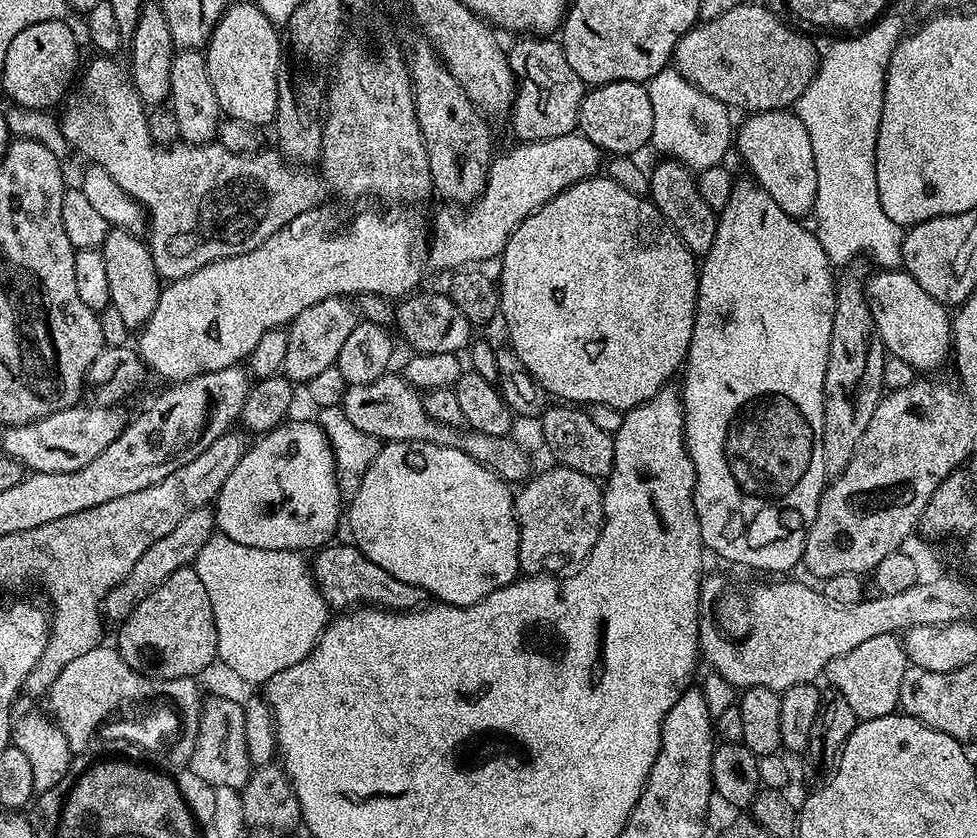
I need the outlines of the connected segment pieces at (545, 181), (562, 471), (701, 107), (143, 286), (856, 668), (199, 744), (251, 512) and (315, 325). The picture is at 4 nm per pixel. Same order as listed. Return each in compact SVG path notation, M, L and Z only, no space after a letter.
M571 132L558 138L545 140L530 140L513 143L509 152L495 157L488 165L488 177L484 192L476 203L463 208L460 206L444 206L432 224L432 245L428 248L428 264L432 268L448 268L447 270L460 270L465 266L476 266L479 260L495 261L503 253L506 242L514 234L514 230L530 214L534 214L550 198L554 198L562 190L574 186L583 180L590 180L602 168L602 153L590 138L583 134Z
M551 466L545 470L541 476L533 475L531 479L523 485L521 492L517 491L514 496L514 503L516 505L516 521L520 527L520 566L525 573L528 574L547 574L557 578L571 576L572 573L577 572L584 563L588 561L588 555L594 550L594 546L600 537L600 527L604 524L604 493L601 485L595 484L591 480L593 478L589 473L579 473L574 469L565 468L561 466Z
M672 66L654 74L646 87L650 94L650 107L654 109L654 130L650 144L661 152L661 157L678 160L693 170L725 163L724 155L728 148L730 152L730 108L727 105L692 85Z
M125 228L109 230L102 251L106 262L106 279L110 282L111 305L122 314L129 330L139 329L150 318L150 314L154 314L162 287L152 252L137 233L128 232Z
M887 632L878 634L878 638L869 638L862 642L862 646L854 646L850 654L842 654L828 663L826 677L832 683L831 687L839 692L846 702L850 702L850 710L854 710L857 721L873 720L883 716L891 716L897 711L900 703L900 691L902 690L902 678L909 668L908 655L904 653L904 646L899 635Z
M224 696L207 697L206 708L208 713L203 713L202 727L196 738L196 750L190 761L190 771L198 774L202 782L210 782L212 788L228 787L233 790L242 790L248 779L252 776L253 762L246 750L246 722L244 721L244 704L241 701L227 700Z
M289 419L287 422L277 426L272 432L261 435L259 437L260 444L256 444L245 451L244 457L238 462L238 466L234 466L234 471L230 473L230 478L226 478L226 482L222 482L222 490L216 496L214 501L214 511L216 513L216 526L219 535L230 538L234 542L238 542L242 546L250 546L251 548L261 548L262 550L290 550L291 552L304 552L311 550L319 550L333 539L332 536L336 532L336 527L342 524L342 504L340 508L340 500L342 501L342 493L338 486L338 478L336 477L336 463L334 462L334 454L330 442L326 438L326 434L320 429L319 423L308 420Z
M331 296L314 306L306 306L298 318L287 325L286 362L282 372L289 380L304 386L328 367L335 365L336 359L345 345L346 338L353 333L358 323L358 308L351 299Z

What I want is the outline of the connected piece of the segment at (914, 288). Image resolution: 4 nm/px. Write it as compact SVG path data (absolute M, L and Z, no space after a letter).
M876 272L867 277L864 293L870 306L870 314L874 318L876 333L884 343L888 356L902 358L902 362L910 362L917 373L928 374L943 362L954 348L952 339L952 322L950 312L945 305L939 304L909 272Z

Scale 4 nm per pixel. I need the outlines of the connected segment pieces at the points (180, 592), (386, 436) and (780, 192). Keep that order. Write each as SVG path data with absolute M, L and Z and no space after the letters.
M195 567L183 568L170 574L170 578L166 578L166 582L162 582L162 586L154 590L154 594L138 602L136 609L122 621L119 628L120 657L135 672L141 672L152 680L177 680L187 676L196 678L199 677L199 672L204 672L211 666L212 660L214 664L217 659L218 634L214 622L214 610L210 606L210 594L206 594L206 586L202 586L202 578L198 578Z
M392 375L380 376L368 385L354 385L344 393L342 401L344 413L346 418L350 418L350 422L354 422L354 426L358 426L358 430L363 430L365 434L370 434L381 442L421 440L438 446L457 448L470 454L470 458L474 458L479 464L489 468L494 475L501 476L503 480L524 482L529 479L528 456L512 441L511 435L491 436L481 432L451 428L430 418L430 414L426 414L424 396L409 384L403 375Z
M783 110L772 112L758 112L747 117L748 121L741 126L740 129L735 129L734 132L734 148L740 151L740 156L744 159L744 164L749 168L751 179L755 180L761 188L766 190L766 194L770 194L770 198L774 198L774 202L778 202L778 206L782 206L782 210L786 210L786 214L795 216L797 218L804 218L804 215L811 213L816 206L816 191L818 190L818 170L814 166L814 150L812 149L812 143L810 142L810 134L806 130L806 126L802 126L799 116L795 111Z

